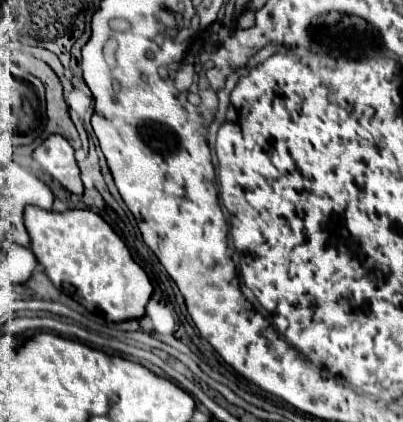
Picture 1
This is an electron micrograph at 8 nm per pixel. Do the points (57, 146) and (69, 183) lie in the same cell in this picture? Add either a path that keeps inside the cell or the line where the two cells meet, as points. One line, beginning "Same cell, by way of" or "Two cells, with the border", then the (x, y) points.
Same cell, by way of (62, 161), (71, 173)

